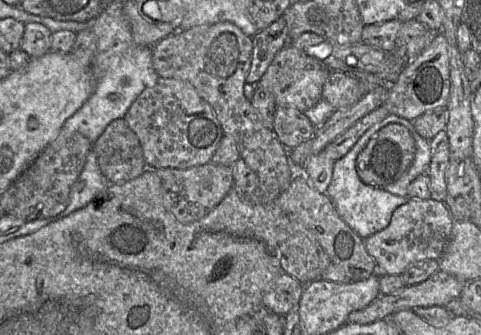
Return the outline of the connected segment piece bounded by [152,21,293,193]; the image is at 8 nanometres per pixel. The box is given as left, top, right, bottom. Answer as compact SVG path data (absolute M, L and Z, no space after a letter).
M223 21L218 22L214 24L208 24L208 25L200 25L195 26L191 29L182 31L182 32L176 32L172 35L168 35L165 38L161 39L154 47L152 51L152 61L153 61L153 67L156 71L156 73L161 78L174 78L174 79L180 79L191 86L194 87L198 95L204 99L213 109L215 116L217 117L221 128L224 132L224 134L231 135L236 144L238 144L238 150L240 153L240 157L245 161L245 163L257 174L259 179L264 183L264 185L277 185L278 189L280 190L280 193L286 190L289 185L291 184L293 180L293 174L292 174L292 162L290 161L290 150L285 148L278 140L276 135L271 129L268 129L262 122L259 114L257 111L253 108L251 101L249 101L245 95L244 95L244 85L246 84L246 77L249 73L251 62L252 62L252 56L253 56L253 38L246 35L238 26L235 24Z

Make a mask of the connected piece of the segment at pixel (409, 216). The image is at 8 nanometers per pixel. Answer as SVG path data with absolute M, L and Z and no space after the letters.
M411 198L395 209L385 229L365 239L368 253L375 259L377 268L381 269L381 272L375 274L402 275L419 262L439 260L450 240L454 222L444 201L435 198Z

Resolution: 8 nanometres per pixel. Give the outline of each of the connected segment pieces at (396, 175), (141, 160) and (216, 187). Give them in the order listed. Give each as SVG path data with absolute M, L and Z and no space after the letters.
M389 124L371 138L358 155L356 170L367 185L384 188L396 182L412 165L416 152L415 140L410 131L400 124Z
M124 118L112 121L93 143L97 164L114 184L123 184L140 176L147 167L138 136Z
M212 162L187 169L161 168L156 170L161 179L164 205L181 223L191 223L210 213L233 189L233 167Z

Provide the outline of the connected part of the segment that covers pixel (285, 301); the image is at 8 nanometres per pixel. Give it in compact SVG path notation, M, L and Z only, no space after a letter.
M282 272L264 293L262 306L270 312L286 316L301 299L305 285Z

